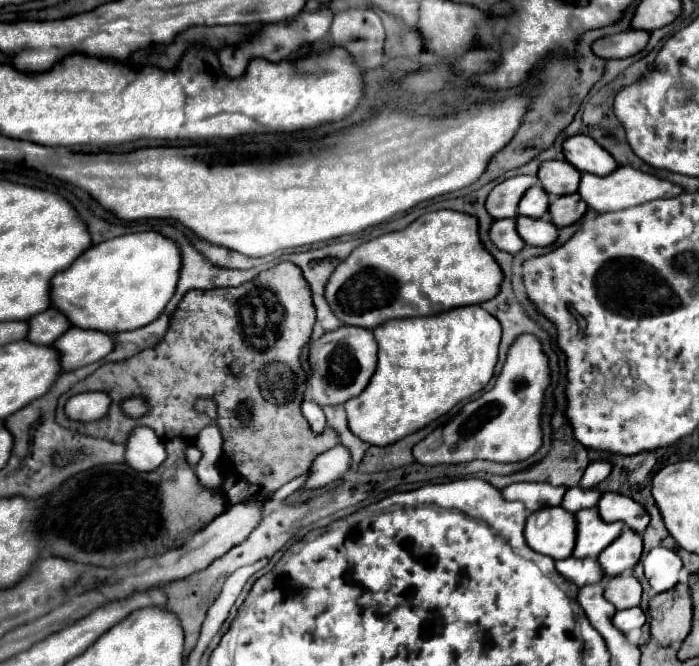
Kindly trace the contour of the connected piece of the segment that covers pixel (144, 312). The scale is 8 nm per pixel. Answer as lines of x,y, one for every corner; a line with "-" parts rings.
130,233
82,253
68,271
52,279
52,307
64,309
74,327
120,333
152,323
176,293
182,255
174,239
156,233

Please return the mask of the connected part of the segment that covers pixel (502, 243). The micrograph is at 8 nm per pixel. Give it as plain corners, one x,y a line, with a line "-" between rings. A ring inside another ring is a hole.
516,217
496,221
490,229
490,237
498,249
508,251
508,253
520,253
526,247
524,239
520,239
516,231

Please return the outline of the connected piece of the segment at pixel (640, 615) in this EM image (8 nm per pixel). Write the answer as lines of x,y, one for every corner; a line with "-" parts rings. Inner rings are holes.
630,607
630,609
622,609
622,611
616,611
614,615
614,625
622,631
622,633
628,633
636,627
642,627
646,621
646,615
640,607

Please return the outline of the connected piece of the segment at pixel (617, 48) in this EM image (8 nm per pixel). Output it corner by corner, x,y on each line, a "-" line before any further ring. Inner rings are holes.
628,29
624,33
608,35
598,39
592,45
592,51
604,59
622,59
640,53
650,39
650,33
644,29

